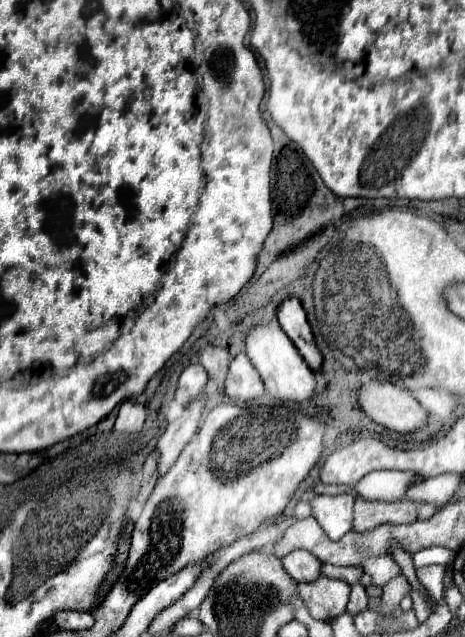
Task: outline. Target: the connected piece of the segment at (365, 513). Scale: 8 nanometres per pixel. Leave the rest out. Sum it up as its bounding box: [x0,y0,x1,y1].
[354,496,416,534]

